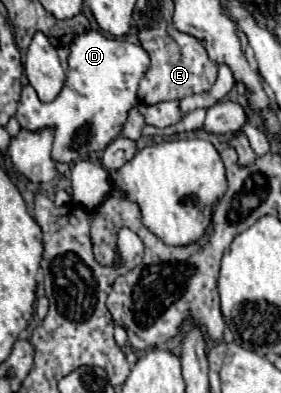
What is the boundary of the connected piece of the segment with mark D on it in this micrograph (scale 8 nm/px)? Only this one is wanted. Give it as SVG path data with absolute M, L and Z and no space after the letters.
M90 30L78 36L70 46L68 76L60 96L54 102L40 102L32 86L22 88L16 120L24 130L54 130L52 160L70 164L86 160L92 152L104 150L124 128L128 110L138 102L136 90L142 74L148 70L150 58L142 46L116 40Z

